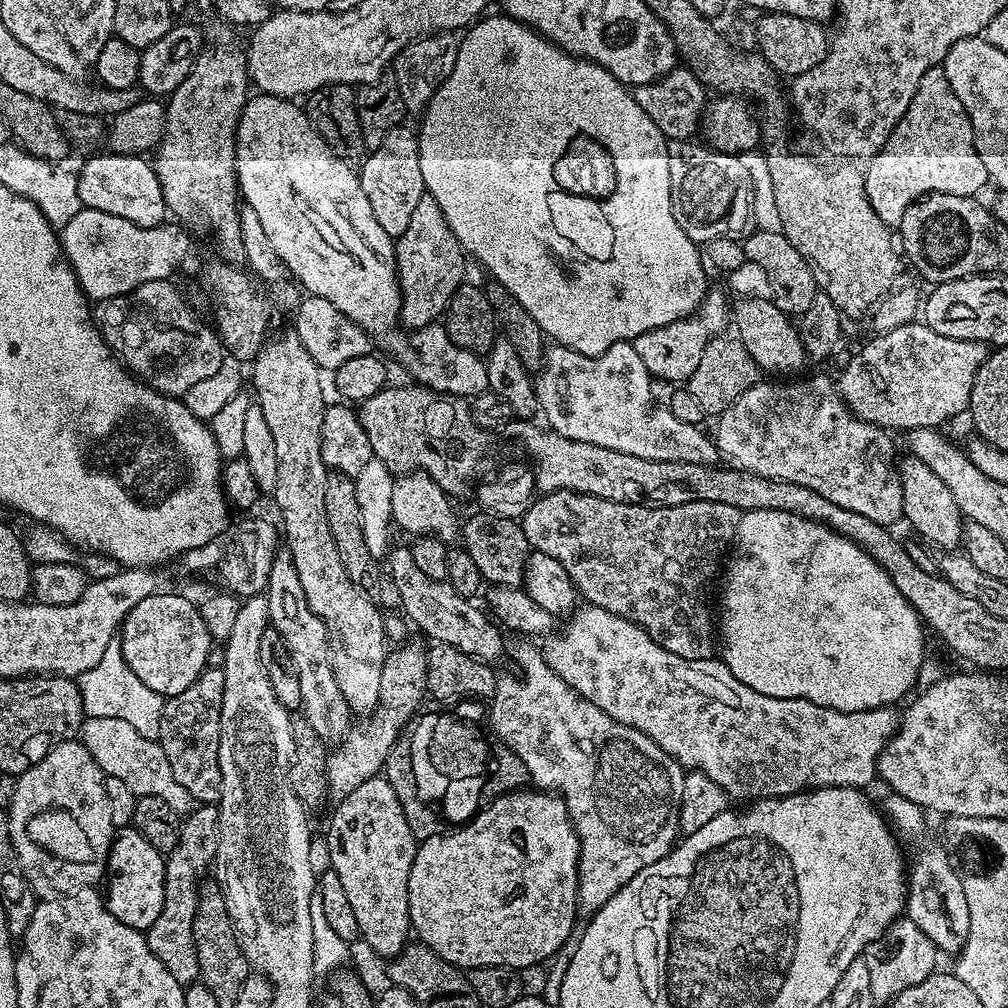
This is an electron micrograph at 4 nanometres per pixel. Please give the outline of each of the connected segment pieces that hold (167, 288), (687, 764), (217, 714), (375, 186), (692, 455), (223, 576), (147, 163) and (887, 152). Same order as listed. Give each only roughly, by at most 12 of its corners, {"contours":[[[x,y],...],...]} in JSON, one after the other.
{"contours":[[[171,279],[95,301],[117,360],[182,398],[224,345]],[[582,608],[543,645],[733,801],[864,790],[895,707],[770,698]],[[223,667],[165,699],[160,745],[197,805],[219,805]],[[390,130],[358,168],[378,226],[401,236],[426,194],[418,136]],[[631,342],[553,343],[534,376],[547,427],[634,458],[715,465],[694,424],[654,411]],[[240,520],[184,553],[240,598],[267,593],[277,525]],[[104,150],[76,172],[83,207],[147,228],[169,211],[151,159]],[[943,67],[862,175],[874,214],[900,225],[930,192],[989,183]]]}

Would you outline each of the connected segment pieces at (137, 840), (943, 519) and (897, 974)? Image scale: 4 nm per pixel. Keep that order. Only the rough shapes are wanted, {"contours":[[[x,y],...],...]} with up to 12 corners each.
{"contours":[[[136,827],[108,848],[106,907],[146,930],[162,914],[165,853]],[[916,456],[899,461],[903,519],[954,552],[966,517]],[[895,920],[862,955],[880,1006],[938,968],[934,942]]]}

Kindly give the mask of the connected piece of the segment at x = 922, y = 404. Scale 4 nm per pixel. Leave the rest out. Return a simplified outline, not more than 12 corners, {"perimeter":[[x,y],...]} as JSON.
{"perimeter":[[923,322],[871,337],[838,376],[879,428],[968,407],[987,344]]}

